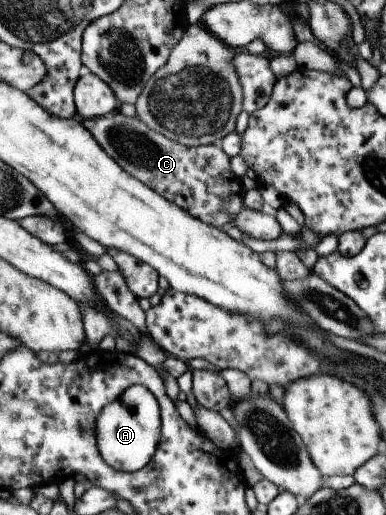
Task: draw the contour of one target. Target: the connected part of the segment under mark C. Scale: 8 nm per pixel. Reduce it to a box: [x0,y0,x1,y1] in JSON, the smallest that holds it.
[79,111,245,229]

